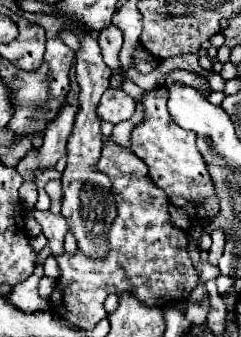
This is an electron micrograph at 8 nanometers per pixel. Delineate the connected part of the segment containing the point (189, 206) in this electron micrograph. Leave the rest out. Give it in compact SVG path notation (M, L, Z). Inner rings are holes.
M163 86L147 92L143 96L143 106L145 120L131 134L131 150L147 164L151 180L167 194L169 202L183 208L193 224L213 218L219 212L219 198L207 164L195 146L197 134L187 132L173 122L167 110L167 90Z

